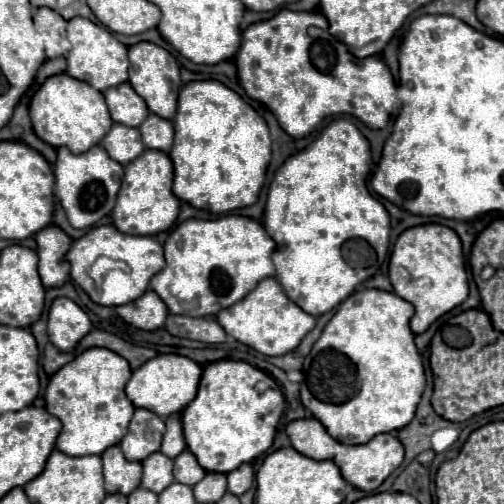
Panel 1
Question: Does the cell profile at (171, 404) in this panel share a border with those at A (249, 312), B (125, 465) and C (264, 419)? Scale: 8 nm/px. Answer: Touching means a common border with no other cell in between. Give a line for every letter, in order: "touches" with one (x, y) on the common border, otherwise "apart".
A: apart
B: apart
C: touches (196, 391)

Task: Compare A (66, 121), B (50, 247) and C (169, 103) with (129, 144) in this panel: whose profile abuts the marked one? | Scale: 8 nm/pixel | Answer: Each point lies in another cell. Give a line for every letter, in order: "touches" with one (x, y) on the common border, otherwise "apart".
A: touches (106, 133)
B: apart
C: apart

